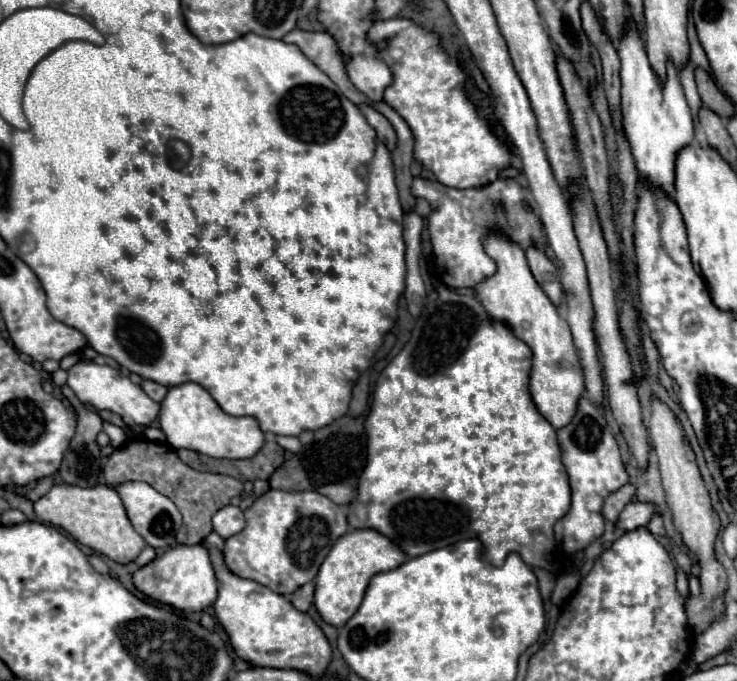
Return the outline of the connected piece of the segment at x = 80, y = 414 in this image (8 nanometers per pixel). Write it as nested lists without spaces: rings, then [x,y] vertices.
[[[63,386],[63,396],[73,404],[77,410],[77,432],[71,440],[69,452],[63,460],[59,476],[65,484],[91,488],[101,484],[101,464],[99,464],[99,446],[95,442],[97,434],[101,432],[103,420],[97,412],[87,410],[69,386]]]

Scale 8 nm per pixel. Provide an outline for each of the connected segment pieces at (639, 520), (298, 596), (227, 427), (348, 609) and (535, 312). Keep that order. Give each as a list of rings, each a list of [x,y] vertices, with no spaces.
[[[629,502],[623,508],[623,514],[619,514],[619,522],[615,522],[615,526],[619,530],[635,530],[639,526],[649,524],[649,520],[651,520],[653,514],[655,514],[655,506],[653,504]]]
[[[307,584],[307,586],[301,586],[295,594],[289,596],[291,604],[301,610],[301,612],[307,612],[307,608],[313,604],[313,584]]]
[[[195,382],[169,388],[165,400],[161,402],[159,424],[173,448],[195,450],[213,458],[251,458],[265,442],[265,434],[253,416],[235,418],[225,414],[211,394]]]
[[[377,530],[347,532],[343,538],[339,538],[339,542],[335,542],[315,578],[315,608],[319,616],[335,628],[343,626],[343,622],[347,622],[347,618],[351,618],[351,614],[355,614],[359,608],[359,602],[363,600],[365,588],[373,574],[393,570],[403,562],[405,554]]]
[[[493,232],[483,238],[483,246],[485,252],[497,262],[497,272],[475,286],[475,296],[491,320],[507,324],[511,332],[533,350],[533,366],[529,374],[531,398],[553,428],[563,428],[571,422],[571,416],[577,410],[577,400],[585,392],[569,324],[559,316],[557,308],[535,282],[527,266],[525,250],[517,242],[511,242],[511,238]]]

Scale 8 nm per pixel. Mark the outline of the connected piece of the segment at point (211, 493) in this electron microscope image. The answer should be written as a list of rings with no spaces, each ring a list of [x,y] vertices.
[[[129,442],[121,448],[117,448],[105,468],[103,468],[105,480],[109,486],[119,486],[127,480],[141,480],[151,484],[157,492],[165,494],[179,506],[179,512],[183,514],[183,528],[179,530],[177,542],[179,544],[199,544],[203,538],[207,538],[213,530],[211,518],[213,514],[227,506],[233,496],[239,496],[243,490],[243,484],[237,478],[223,476],[223,474],[203,474],[179,460],[175,450],[167,444],[157,444],[157,442]]]

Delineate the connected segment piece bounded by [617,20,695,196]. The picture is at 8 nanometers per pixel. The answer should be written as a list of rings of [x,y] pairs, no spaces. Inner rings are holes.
[[[629,20],[627,34],[621,38],[619,46],[621,60],[621,110],[623,110],[623,128],[631,146],[633,162],[641,180],[647,180],[651,186],[663,190],[667,196],[673,192],[675,184],[675,158],[679,150],[693,142],[693,118],[679,82],[675,66],[667,66],[667,84],[661,86],[653,68],[649,66],[645,40],[637,26]]]

